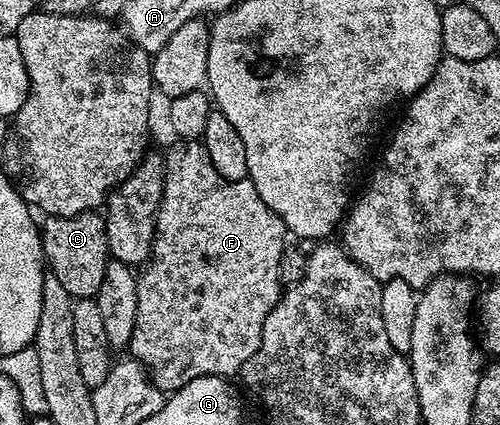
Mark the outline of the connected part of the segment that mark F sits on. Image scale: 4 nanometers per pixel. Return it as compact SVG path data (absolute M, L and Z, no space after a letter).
M182 138L173 141L164 159L164 191L160 207L156 213L156 235L152 245L152 254L144 263L137 277L137 320L134 324L130 343L131 357L151 371L150 377L157 388L163 392L171 392L182 388L190 380L201 378L207 374L217 376L239 375L244 369L246 360L258 352L262 340L262 328L266 324L266 316L270 316L273 308L280 303L282 283L280 281L280 265L286 249L286 231L284 221L258 196L258 188L254 188L251 178L243 178L237 182L218 176L214 164L210 164L210 152L206 152L203 141L195 138Z

